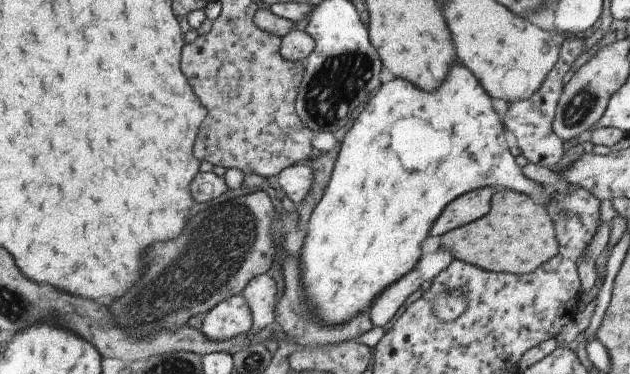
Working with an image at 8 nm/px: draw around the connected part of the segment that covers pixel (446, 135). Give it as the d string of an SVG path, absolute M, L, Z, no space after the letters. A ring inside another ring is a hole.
M454 63L450 67L448 75L444 77L442 85L438 84L434 91L424 91L409 81L404 81L404 79L392 79L388 83L380 83L378 93L372 95L352 123L352 126L346 131L333 163L327 186L322 192L322 197L314 206L307 221L307 227L305 227L305 236L299 254L299 266L301 267L303 300L307 301L306 305L311 311L311 316L314 316L315 320L318 320L321 324L336 325L350 321L352 317L357 316L358 312L367 311L369 305L385 291L387 285L393 284L394 281L406 275L414 267L419 258L420 243L428 235L430 225L434 223L434 219L438 217L438 213L444 209L446 203L449 204L450 201L464 192L480 188L504 187L504 190L522 192L527 196L534 193L540 195L541 193L543 203L549 202L551 195L546 194L539 183L529 180L520 173L519 167L514 162L514 157L508 151L509 148L504 138L504 131L503 123L500 122L496 111L492 108L492 98L484 91L484 88L472 75L472 72L464 65Z

